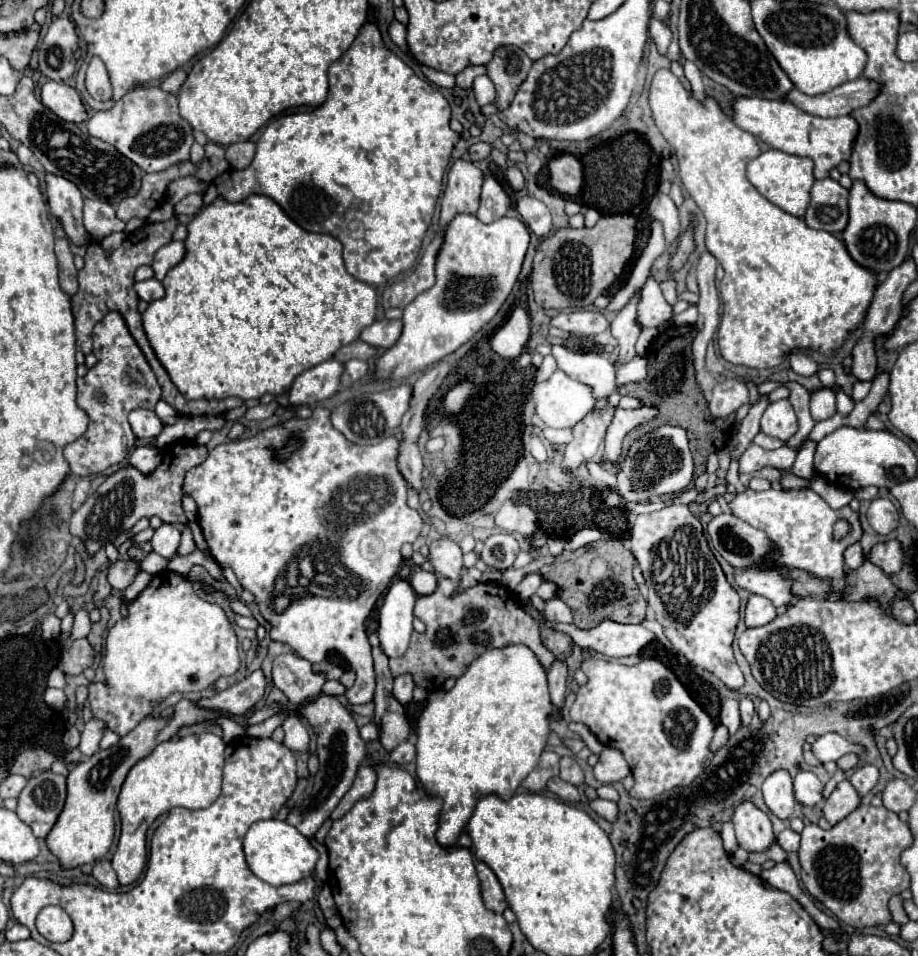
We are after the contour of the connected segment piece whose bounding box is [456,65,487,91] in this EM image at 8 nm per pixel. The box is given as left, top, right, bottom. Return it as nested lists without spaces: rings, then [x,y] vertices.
[[[469,65],[462,71],[462,73],[456,75],[456,85],[458,85],[460,89],[464,89],[464,91],[470,91],[470,89],[472,89],[472,81],[474,81],[474,77],[486,73],[487,69],[485,66]]]

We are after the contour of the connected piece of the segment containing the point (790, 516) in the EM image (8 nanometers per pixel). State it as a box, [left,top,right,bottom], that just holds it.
[730,489,862,607]

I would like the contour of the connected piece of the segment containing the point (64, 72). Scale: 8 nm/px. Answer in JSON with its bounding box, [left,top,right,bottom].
[38,17,78,81]

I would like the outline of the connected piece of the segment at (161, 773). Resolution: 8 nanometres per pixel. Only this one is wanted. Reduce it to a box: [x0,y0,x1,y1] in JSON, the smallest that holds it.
[112,733,226,885]

